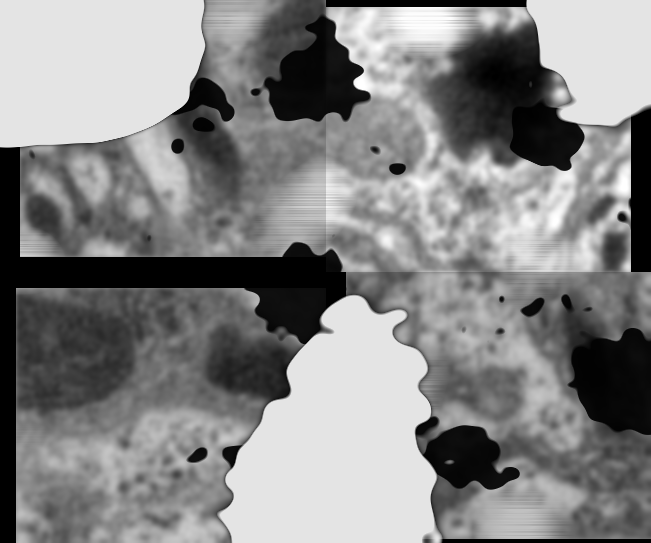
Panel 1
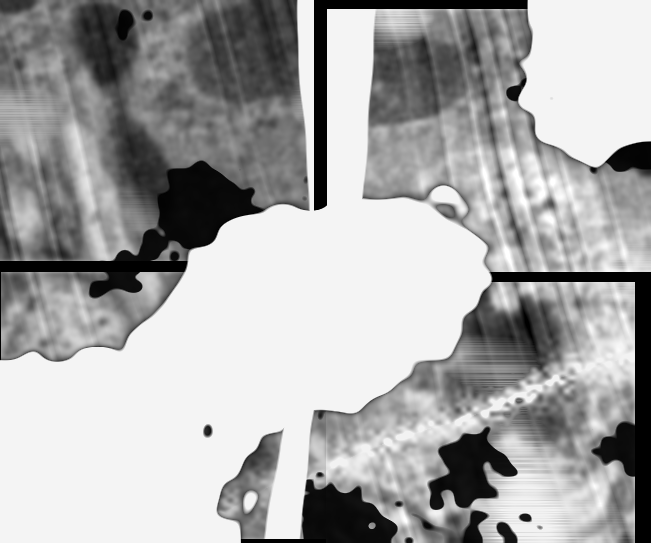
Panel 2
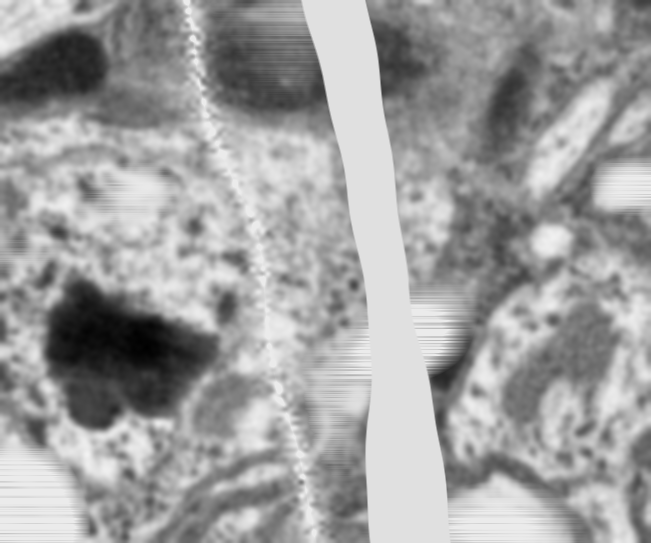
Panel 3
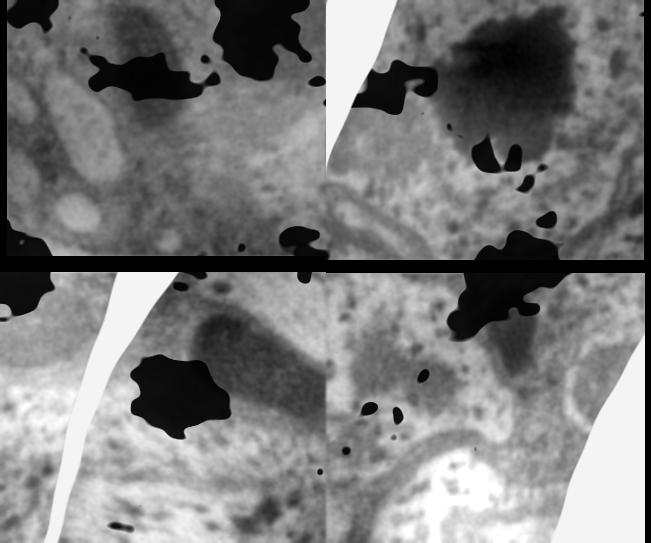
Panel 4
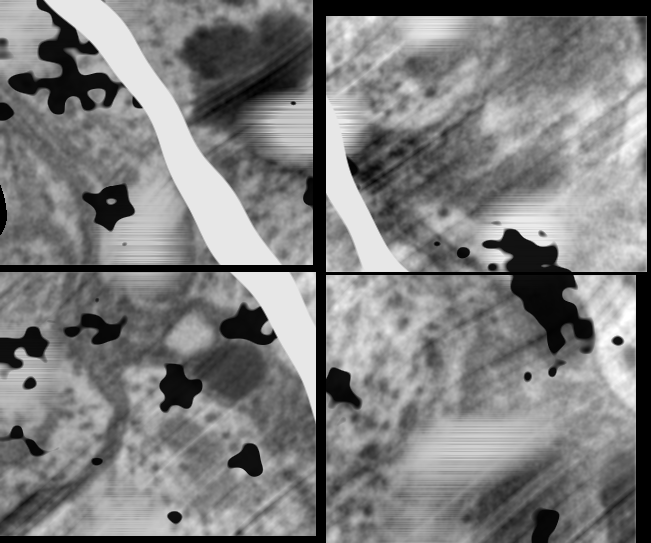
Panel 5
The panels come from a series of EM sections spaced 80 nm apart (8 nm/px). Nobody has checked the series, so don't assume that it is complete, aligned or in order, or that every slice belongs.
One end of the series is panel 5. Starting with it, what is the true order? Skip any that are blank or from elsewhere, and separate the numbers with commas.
5, 3, 4, 1, 2

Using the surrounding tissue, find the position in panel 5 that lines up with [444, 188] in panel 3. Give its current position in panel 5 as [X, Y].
[420, 118]

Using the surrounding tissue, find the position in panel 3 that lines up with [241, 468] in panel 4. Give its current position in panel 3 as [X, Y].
[105, 154]

